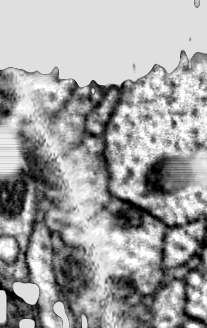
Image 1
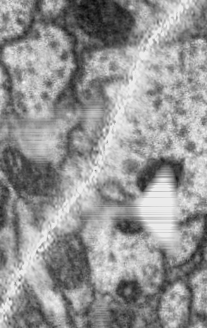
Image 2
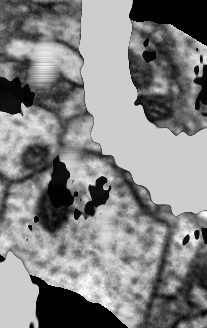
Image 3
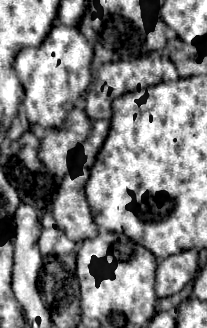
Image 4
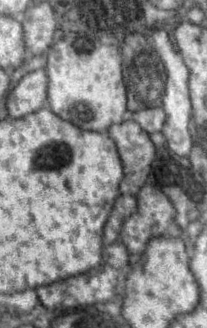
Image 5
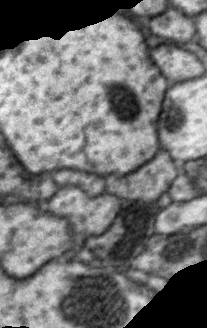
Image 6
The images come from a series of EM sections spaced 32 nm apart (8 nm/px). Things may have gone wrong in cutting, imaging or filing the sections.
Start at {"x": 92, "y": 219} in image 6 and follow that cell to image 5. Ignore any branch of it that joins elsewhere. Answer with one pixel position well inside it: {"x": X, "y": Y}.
{"x": 154, "y": 212}

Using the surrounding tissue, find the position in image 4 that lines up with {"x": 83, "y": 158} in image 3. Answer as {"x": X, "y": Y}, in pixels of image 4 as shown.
{"x": 99, "y": 208}

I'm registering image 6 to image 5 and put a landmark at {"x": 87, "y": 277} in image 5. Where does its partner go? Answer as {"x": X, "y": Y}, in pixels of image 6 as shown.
{"x": 14, "y": 164}

